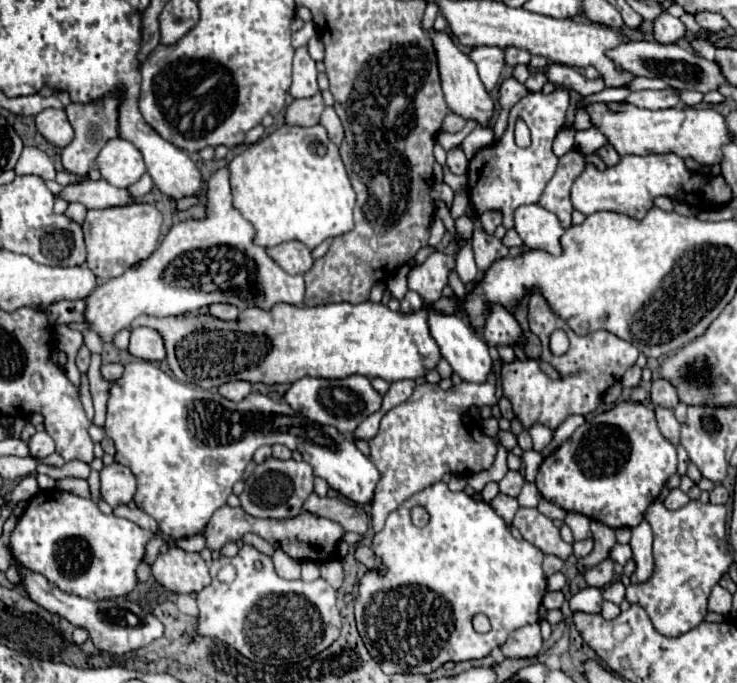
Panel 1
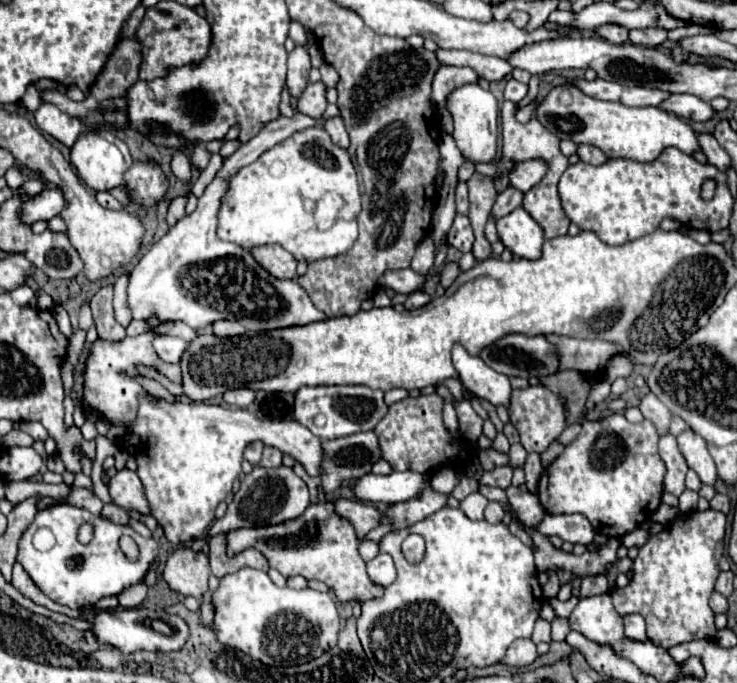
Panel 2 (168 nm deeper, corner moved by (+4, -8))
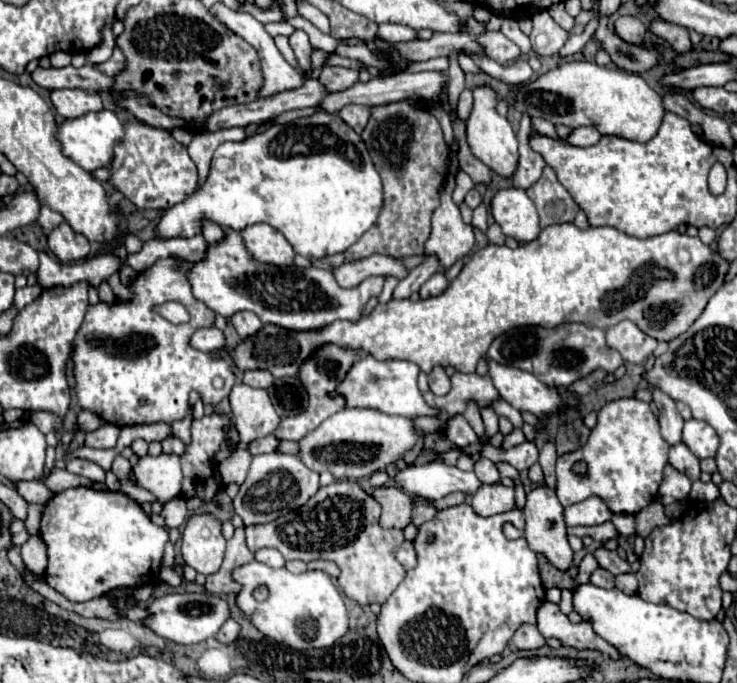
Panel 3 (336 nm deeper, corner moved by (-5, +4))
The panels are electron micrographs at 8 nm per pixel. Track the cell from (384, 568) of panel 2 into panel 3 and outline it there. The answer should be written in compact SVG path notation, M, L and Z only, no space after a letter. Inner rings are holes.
M412 542L400 544L400 548L396 550L396 558L398 558L398 562L400 562L406 570L414 568L414 566L416 566L416 552L414 552Z

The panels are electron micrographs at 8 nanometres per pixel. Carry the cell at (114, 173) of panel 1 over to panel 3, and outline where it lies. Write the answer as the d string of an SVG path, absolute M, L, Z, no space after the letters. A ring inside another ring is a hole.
M112 110L90 112L76 120L64 120L62 126L58 126L58 140L62 142L62 152L88 172L108 168L112 164L114 144L120 142L122 138L124 138L124 126Z

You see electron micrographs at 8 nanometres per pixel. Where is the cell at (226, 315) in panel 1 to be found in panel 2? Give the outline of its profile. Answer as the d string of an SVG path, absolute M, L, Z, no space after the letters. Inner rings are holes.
M219 320L213 324L213 332L215 336L221 336L221 338L233 338L233 336L245 334L247 330L237 320Z

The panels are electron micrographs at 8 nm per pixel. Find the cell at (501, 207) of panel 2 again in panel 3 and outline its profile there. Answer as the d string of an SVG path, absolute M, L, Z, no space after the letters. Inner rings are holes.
M523 113L520 128L517 133L520 158L518 158L516 172L514 172L514 176L512 176L512 186L514 186L514 188L522 188L522 190L528 190L528 188L540 178L542 168L546 166L544 158L542 158L538 152L532 152L532 148L530 148L528 144L530 130L531 117L527 113Z

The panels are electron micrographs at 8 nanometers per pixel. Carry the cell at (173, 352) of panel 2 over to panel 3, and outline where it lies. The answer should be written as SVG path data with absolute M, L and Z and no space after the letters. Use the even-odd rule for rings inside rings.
M214 326L212 328L198 328L190 336L188 344L200 352L210 352L216 348L224 348L224 336L222 336L222 330L214 328Z

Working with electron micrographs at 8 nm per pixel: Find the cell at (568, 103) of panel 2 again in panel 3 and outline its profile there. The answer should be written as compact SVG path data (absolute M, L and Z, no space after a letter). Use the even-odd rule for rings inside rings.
M562 62L544 76L526 84L516 96L516 110L570 128L594 126L604 136L624 136L624 140L652 140L664 118L664 102L638 74L620 68L600 68L594 62Z

